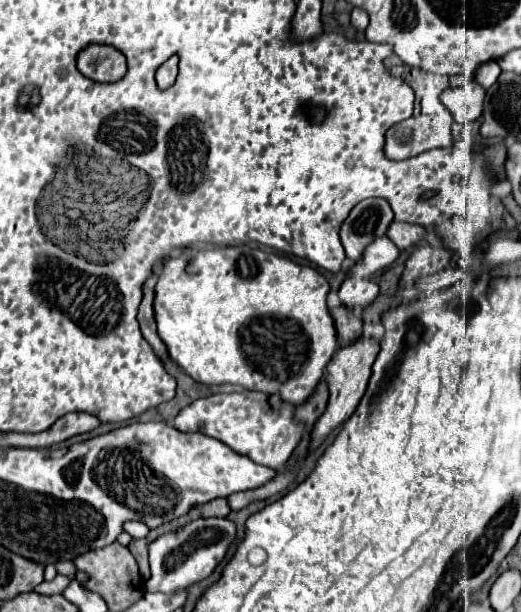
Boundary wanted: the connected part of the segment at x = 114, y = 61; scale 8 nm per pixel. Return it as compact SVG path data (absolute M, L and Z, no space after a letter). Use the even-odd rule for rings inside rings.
M88 46L78 54L78 70L96 82L116 82L126 72L126 58L112 46Z

